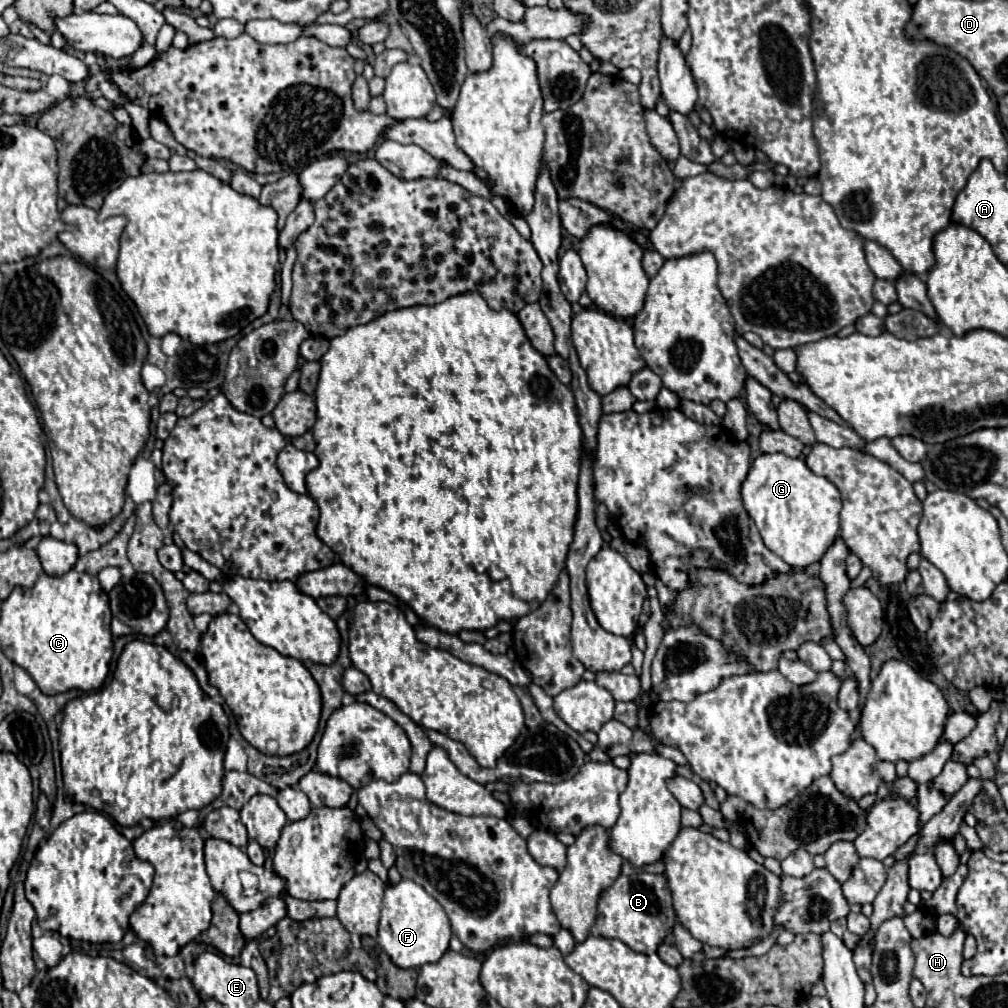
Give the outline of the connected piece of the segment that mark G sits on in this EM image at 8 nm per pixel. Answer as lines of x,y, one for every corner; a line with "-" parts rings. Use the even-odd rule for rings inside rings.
761,454
741,488
745,510
753,518
765,546
793,568
807,568
819,562
839,536
841,496
839,490
821,476
815,476
805,460
785,454

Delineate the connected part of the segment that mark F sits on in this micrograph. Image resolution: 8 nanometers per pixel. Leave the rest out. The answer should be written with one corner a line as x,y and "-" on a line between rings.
405,878
397,886
389,886
385,890
377,940
397,966
421,968
425,964
439,962
449,948
451,934
451,924
443,906
427,894
421,884

